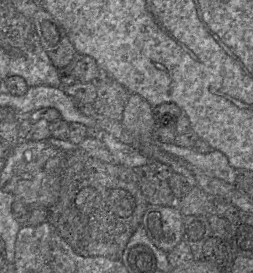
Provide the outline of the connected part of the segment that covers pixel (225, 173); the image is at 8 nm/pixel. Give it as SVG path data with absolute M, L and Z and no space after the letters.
M158 144L160 148L183 161L190 168L197 168L202 172L225 181L235 184L236 170L230 166L227 157L218 150L209 153L199 153L193 148L185 148L175 144Z

